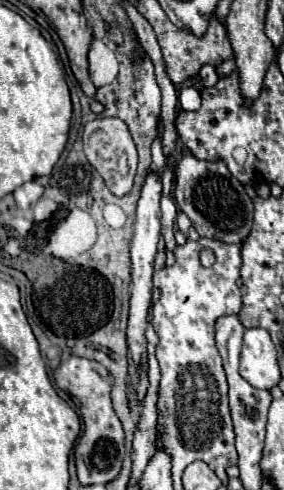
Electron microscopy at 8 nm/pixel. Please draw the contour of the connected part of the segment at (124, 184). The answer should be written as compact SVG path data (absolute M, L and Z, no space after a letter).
M95 118L87 122L83 128L83 152L89 164L99 172L99 176L115 196L129 194L137 172L137 150L129 128L125 126L125 122L121 122L121 118Z

